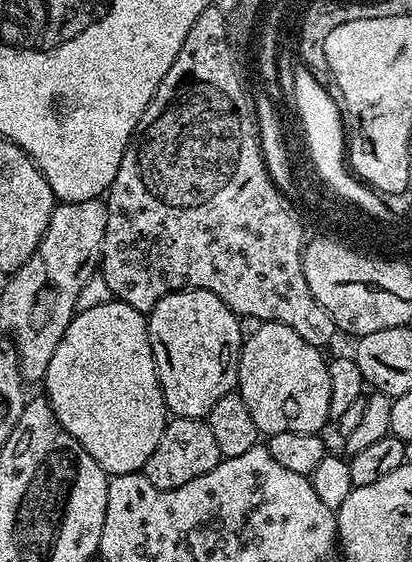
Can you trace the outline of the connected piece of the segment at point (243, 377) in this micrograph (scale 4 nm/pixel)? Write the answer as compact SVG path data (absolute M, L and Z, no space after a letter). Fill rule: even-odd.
M262 322L255 327L252 335L243 339L240 347L240 363L236 384L240 398L246 404L250 416L254 416L254 424L261 435L278 432L310 432L320 434L323 426L330 422L330 376L328 362L323 358L321 347L306 344L294 328L286 328L286 324Z

